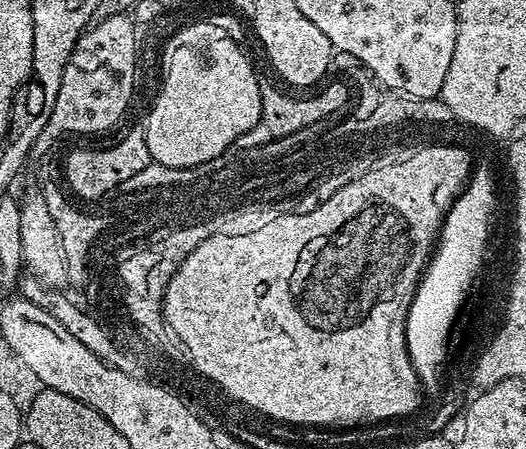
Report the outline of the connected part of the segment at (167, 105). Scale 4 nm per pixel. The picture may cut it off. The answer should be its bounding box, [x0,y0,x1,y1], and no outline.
[143,41,261,168]

